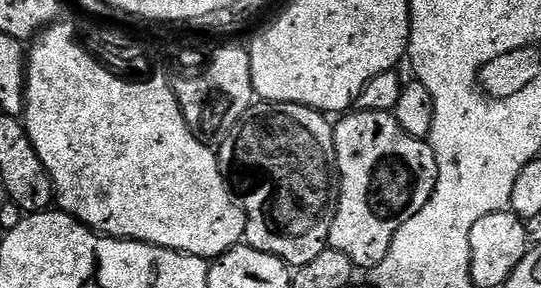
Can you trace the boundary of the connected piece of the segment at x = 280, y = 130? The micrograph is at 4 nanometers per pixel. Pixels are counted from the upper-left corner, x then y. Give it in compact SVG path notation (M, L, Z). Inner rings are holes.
M260 101L258 104L252 105L247 115L229 131L222 142L218 143L217 157L223 177L227 180L227 185L237 195L238 201L242 205L243 213L247 215L246 245L257 248L257 252L269 252L269 256L277 256L292 268L309 264L309 260L321 256L321 252L328 249L329 228L333 228L333 220L339 207L339 183L335 165L335 131L328 115L308 106L293 104L292 102Z

